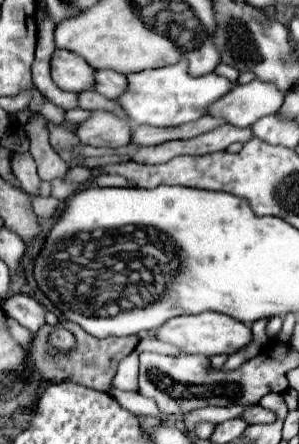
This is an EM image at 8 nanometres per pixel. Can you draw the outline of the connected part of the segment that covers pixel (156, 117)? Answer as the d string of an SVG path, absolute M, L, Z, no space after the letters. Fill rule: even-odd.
M179 61L177 65L161 67L161 69L145 69L139 73L127 75L127 91L115 99L123 113L137 125L153 125L153 127L175 127L203 117L207 105L223 97L233 83L215 73L191 77L187 73L187 63Z

